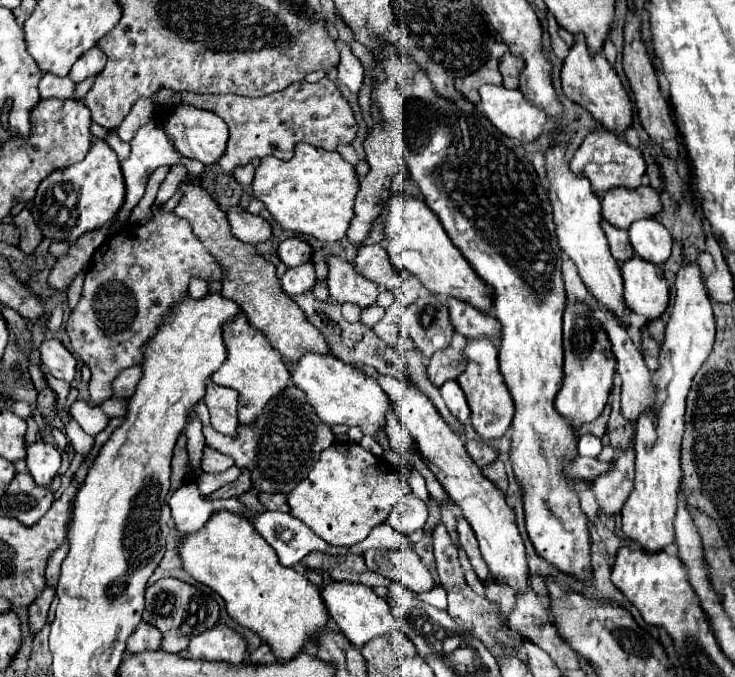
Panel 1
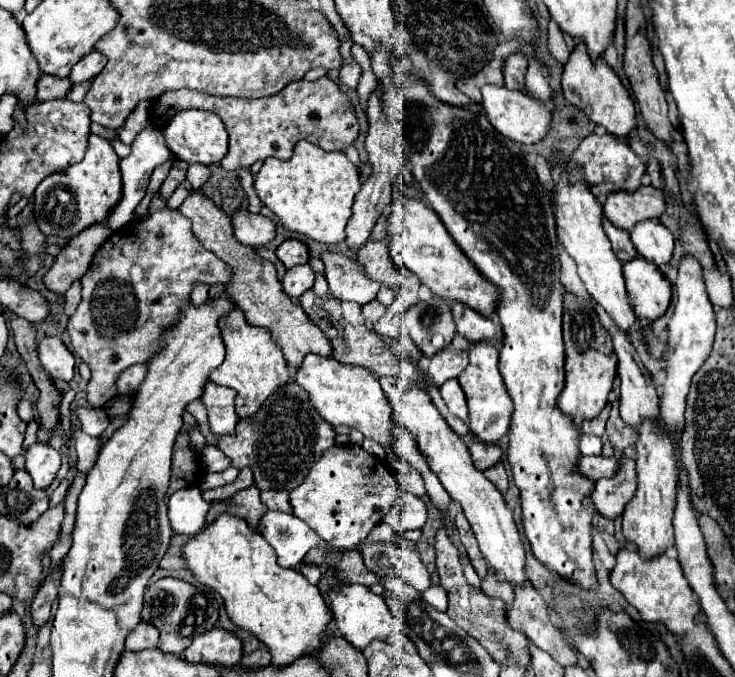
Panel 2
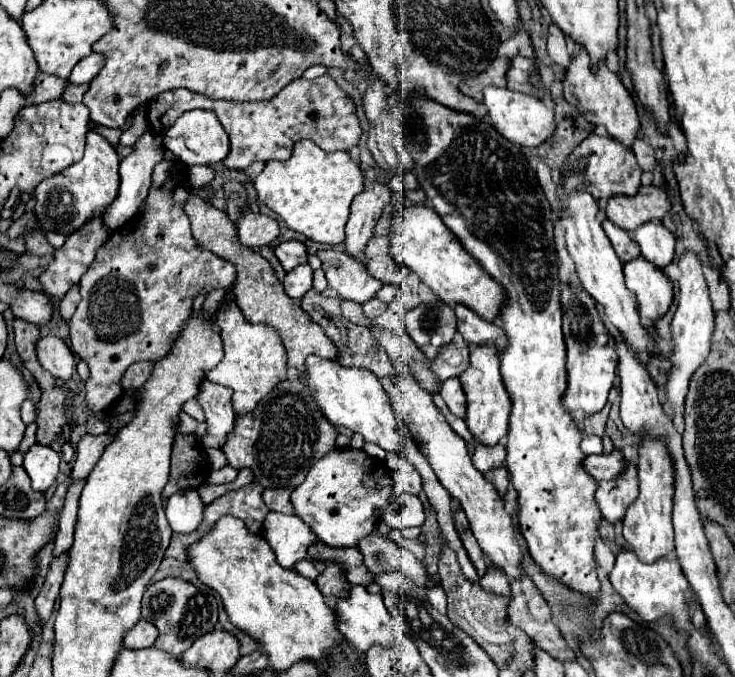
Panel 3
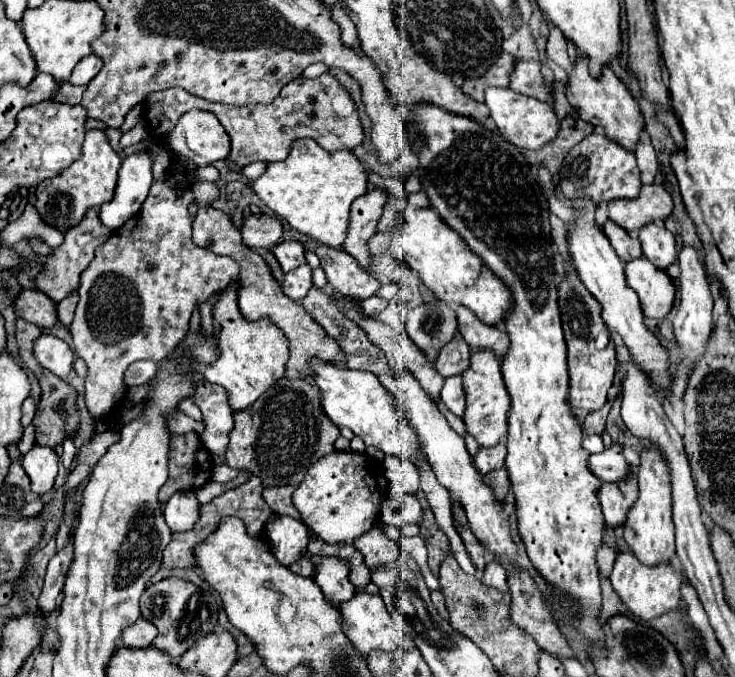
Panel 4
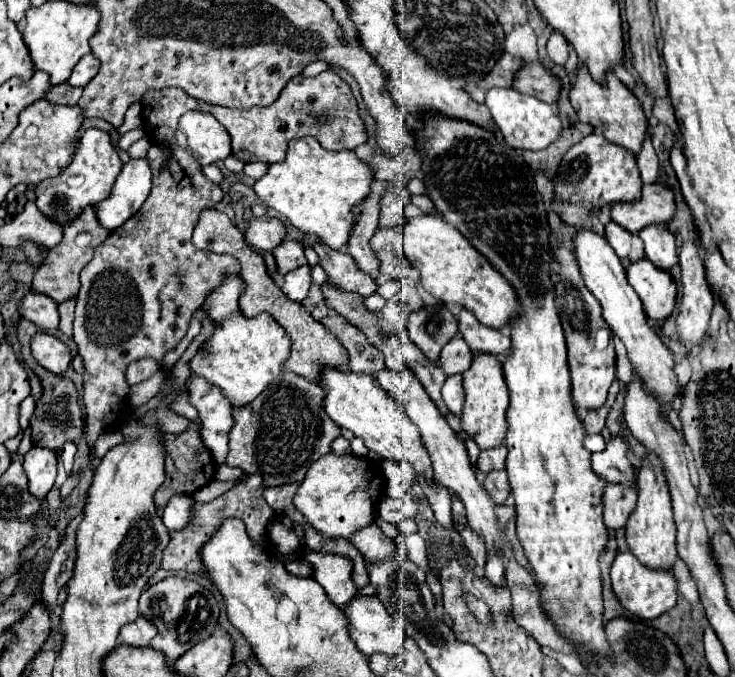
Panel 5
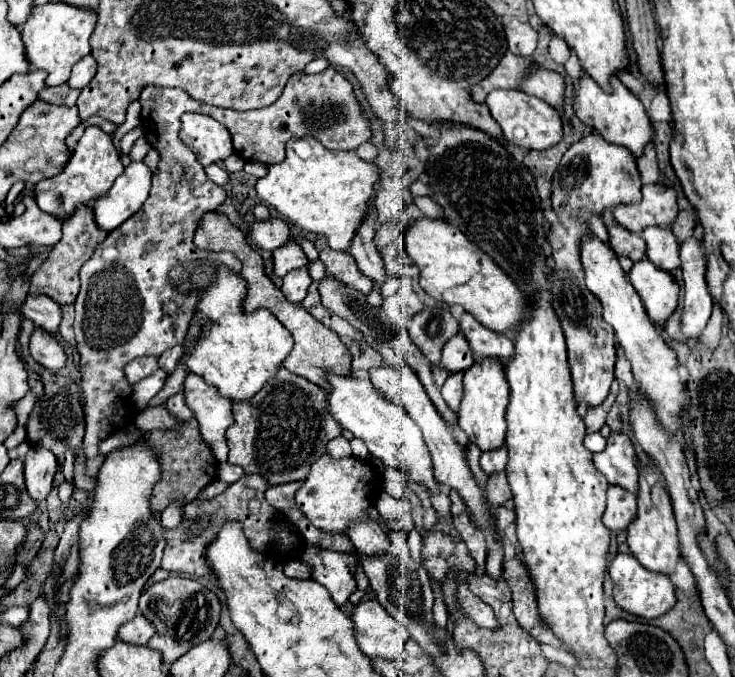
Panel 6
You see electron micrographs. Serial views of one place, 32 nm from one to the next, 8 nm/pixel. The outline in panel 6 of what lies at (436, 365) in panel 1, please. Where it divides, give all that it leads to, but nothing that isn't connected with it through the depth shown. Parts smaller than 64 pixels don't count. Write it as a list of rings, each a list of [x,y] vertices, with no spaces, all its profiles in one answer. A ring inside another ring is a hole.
[[[456,334],[452,340],[448,340],[448,344],[442,350],[442,360],[440,366],[454,374],[454,372],[464,372],[474,364],[474,356],[472,350],[468,348],[468,342],[464,340],[464,336]]]

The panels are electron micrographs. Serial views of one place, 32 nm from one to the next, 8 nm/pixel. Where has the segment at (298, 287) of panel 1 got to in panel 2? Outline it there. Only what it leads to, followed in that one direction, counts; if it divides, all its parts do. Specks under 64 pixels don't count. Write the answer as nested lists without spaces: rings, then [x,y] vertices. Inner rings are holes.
[[[302,264],[292,270],[286,270],[286,276],[282,280],[282,288],[290,298],[302,296],[312,286],[314,286],[314,270],[310,268],[310,264]]]

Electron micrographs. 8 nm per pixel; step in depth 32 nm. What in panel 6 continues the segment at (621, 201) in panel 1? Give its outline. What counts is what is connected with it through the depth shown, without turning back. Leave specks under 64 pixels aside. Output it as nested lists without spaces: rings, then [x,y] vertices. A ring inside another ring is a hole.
[[[664,184],[642,186],[642,202],[620,204],[612,210],[614,220],[630,232],[640,234],[648,226],[670,226],[678,214],[676,192]]]

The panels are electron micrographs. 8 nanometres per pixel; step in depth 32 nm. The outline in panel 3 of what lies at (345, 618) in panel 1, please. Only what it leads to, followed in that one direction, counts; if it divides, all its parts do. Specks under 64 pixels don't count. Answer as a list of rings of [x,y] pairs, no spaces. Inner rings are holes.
[[[352,586],[348,596],[334,598],[334,612],[338,618],[338,630],[350,642],[356,652],[366,652],[372,644],[382,644],[382,646],[392,646],[394,632],[392,632],[392,616],[384,606],[384,600],[380,594],[370,594],[364,586]]]

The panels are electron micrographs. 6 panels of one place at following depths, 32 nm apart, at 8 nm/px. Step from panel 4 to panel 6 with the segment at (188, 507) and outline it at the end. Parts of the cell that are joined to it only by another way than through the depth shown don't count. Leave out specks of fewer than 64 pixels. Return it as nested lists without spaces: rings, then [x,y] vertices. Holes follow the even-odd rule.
[[[172,502],[172,506],[168,506],[162,516],[160,516],[160,522],[164,528],[178,528],[178,524],[182,524],[182,518],[184,516],[184,508],[186,502]]]

